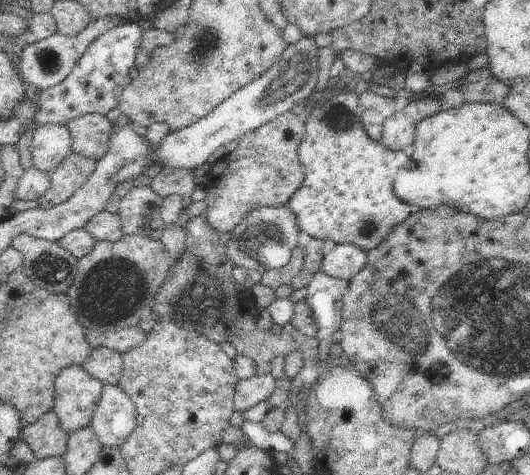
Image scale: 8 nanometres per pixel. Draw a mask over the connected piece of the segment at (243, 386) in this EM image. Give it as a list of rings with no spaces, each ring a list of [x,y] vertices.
[[[253,375],[248,379],[241,379],[234,390],[234,410],[245,412],[262,400],[268,400],[276,387],[276,379],[268,375]]]

